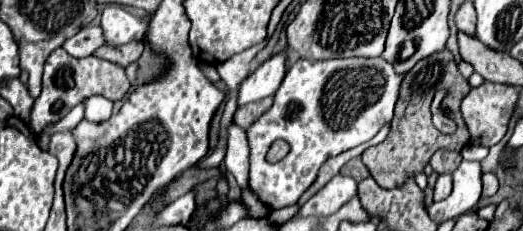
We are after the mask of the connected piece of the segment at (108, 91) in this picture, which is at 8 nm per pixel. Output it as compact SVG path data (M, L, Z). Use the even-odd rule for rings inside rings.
M57 48L49 60L45 62L45 74L43 74L43 90L39 98L35 98L31 114L29 114L29 128L39 136L47 126L59 122L67 112L79 104L83 98L89 96L105 96L109 100L121 100L129 92L129 80L125 74L121 74L121 66L113 66L111 62L97 58L97 56L87 56L87 58L73 58L69 56L63 48Z

